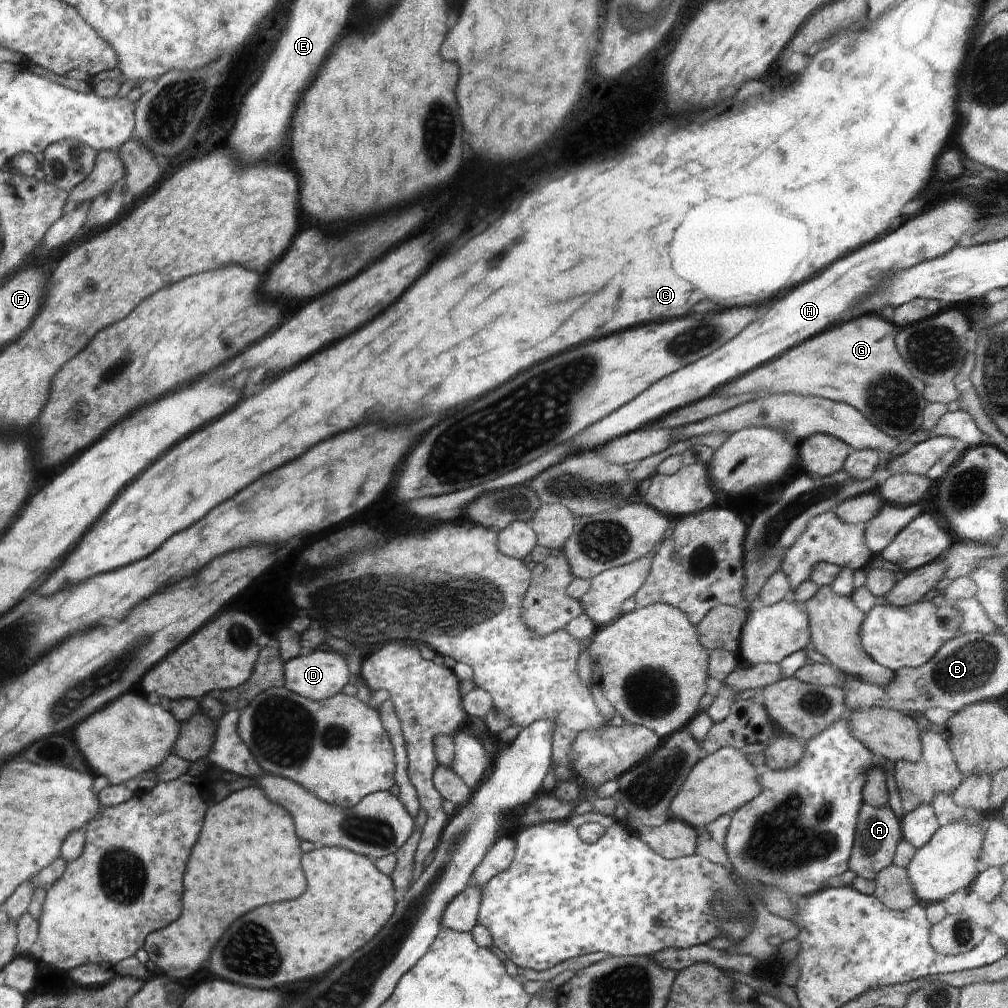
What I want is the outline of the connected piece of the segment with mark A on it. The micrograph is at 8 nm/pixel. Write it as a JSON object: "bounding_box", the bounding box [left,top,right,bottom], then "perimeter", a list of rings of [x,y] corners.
{"bounding_box":[850,803,902,880],"perimeter":[[[863,803],[860,806],[858,829],[856,830],[854,852],[851,853],[850,869],[856,876],[866,880],[875,880],[878,873],[893,863],[896,847],[902,839],[900,819],[896,817],[887,803],[882,808],[874,808]]]}

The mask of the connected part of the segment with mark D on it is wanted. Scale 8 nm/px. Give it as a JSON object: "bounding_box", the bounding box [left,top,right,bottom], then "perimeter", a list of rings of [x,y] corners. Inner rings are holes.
{"bounding_box":[284,650,348,701],"perimeter":[[[331,650],[303,651],[284,666],[284,686],[315,701],[338,694],[348,684],[346,660],[340,653]]]}

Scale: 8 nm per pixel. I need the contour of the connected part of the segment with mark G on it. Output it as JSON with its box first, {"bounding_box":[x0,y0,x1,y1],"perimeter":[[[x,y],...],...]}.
{"bounding_box":[719,314,930,440],"perimeter":[[[870,314],[860,316],[838,328],[832,327],[828,332],[808,338],[774,361],[765,362],[744,377],[736,378],[719,393],[724,396],[757,394],[762,397],[774,393],[820,396],[855,407],[884,434],[906,440],[921,428],[930,403],[923,397],[924,382],[918,380],[904,364],[896,348],[896,336],[898,330],[886,319]]]}

